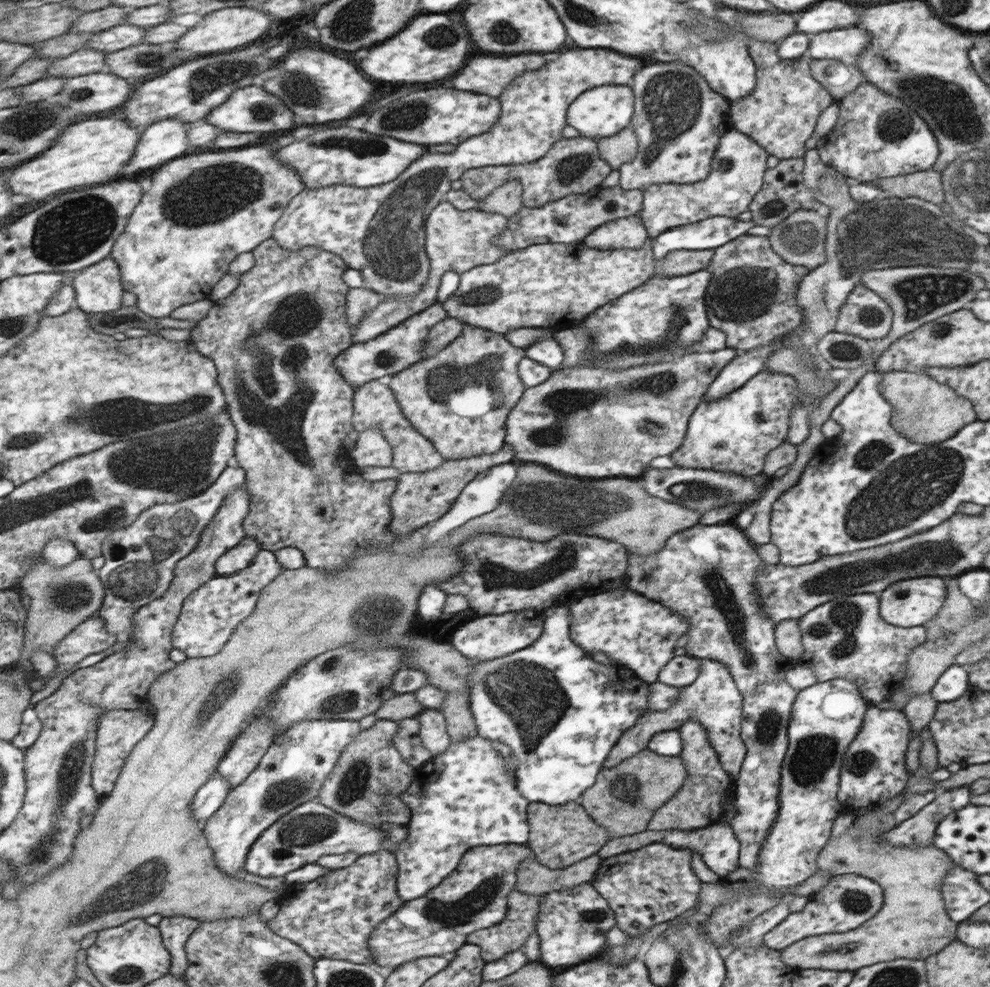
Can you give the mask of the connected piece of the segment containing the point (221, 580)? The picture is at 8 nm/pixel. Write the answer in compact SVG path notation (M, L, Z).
M286 547L279 551L262 549L252 565L234 575L219 575L196 590L186 602L184 612L174 633L176 648L190 658L216 656L228 644L234 631L259 610L264 589L272 585L285 570L299 569L307 565L304 551Z

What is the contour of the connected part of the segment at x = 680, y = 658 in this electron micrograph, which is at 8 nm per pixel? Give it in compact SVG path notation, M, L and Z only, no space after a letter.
M678 654L660 672L657 681L678 689L694 684L699 675L699 659L688 654Z

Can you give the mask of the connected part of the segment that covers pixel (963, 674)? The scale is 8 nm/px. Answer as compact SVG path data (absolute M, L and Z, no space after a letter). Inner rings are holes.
M959 664L950 665L936 680L930 694L936 702L952 702L969 690L967 667Z

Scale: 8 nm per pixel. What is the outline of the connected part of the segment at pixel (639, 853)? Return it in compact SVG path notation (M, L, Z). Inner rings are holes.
M653 842L628 853L601 859L591 882L609 901L617 917L617 927L630 935L630 941L624 947L611 947L602 953L600 960L614 966L626 966L636 958L643 943L639 933L699 906L701 879L692 869L691 851L665 842Z

